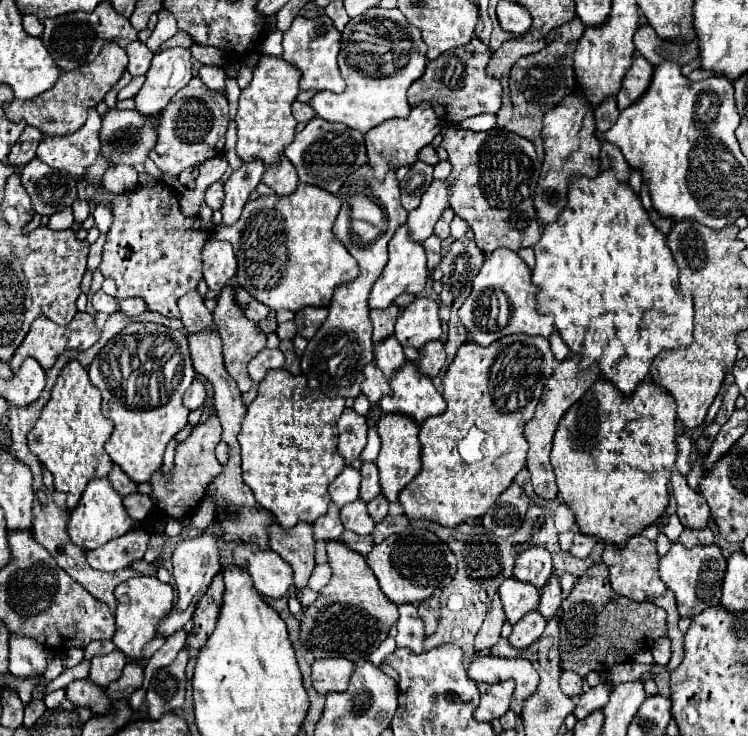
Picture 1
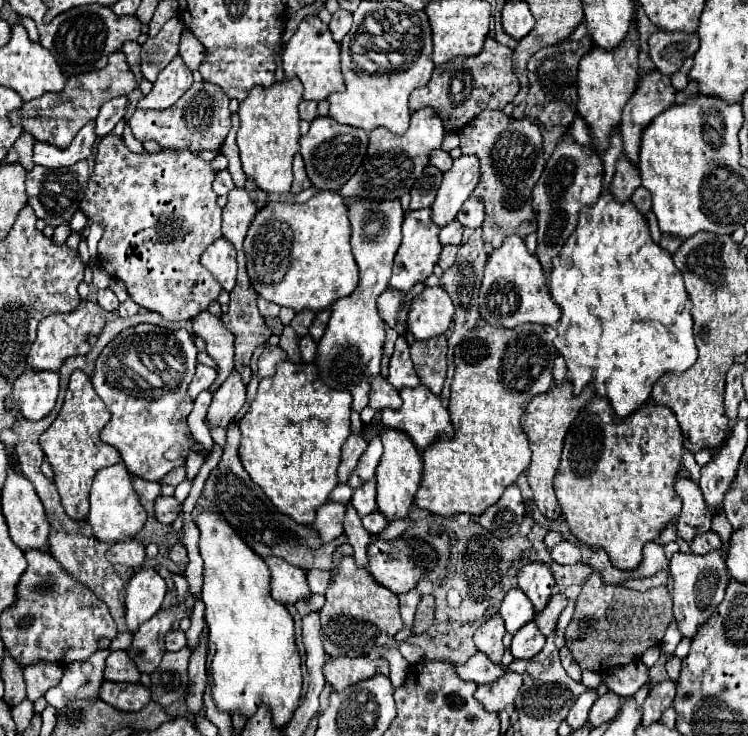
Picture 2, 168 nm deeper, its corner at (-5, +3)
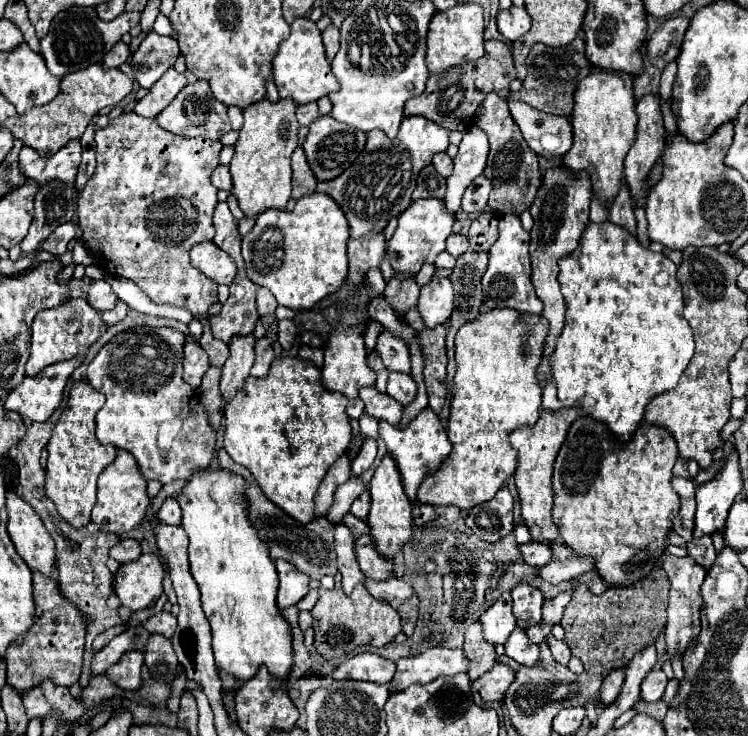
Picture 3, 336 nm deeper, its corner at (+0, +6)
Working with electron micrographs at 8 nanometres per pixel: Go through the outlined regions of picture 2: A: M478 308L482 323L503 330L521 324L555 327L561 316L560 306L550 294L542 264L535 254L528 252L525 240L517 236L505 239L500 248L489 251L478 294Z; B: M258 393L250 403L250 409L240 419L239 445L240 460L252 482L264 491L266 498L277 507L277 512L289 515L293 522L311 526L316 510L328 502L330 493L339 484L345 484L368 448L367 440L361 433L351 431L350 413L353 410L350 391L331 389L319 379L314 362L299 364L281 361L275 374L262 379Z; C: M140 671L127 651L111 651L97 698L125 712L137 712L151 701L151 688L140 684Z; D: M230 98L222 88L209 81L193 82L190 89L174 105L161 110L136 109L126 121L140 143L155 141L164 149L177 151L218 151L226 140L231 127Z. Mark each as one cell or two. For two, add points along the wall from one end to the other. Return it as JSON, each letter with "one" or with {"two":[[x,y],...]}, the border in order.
{"A":"one","B":{"two":[[351,431],[340,447],[340,462],[337,467],[339,483]]},"C":{"two":[[104,680],[129,683],[139,682]]},"D":"one"}

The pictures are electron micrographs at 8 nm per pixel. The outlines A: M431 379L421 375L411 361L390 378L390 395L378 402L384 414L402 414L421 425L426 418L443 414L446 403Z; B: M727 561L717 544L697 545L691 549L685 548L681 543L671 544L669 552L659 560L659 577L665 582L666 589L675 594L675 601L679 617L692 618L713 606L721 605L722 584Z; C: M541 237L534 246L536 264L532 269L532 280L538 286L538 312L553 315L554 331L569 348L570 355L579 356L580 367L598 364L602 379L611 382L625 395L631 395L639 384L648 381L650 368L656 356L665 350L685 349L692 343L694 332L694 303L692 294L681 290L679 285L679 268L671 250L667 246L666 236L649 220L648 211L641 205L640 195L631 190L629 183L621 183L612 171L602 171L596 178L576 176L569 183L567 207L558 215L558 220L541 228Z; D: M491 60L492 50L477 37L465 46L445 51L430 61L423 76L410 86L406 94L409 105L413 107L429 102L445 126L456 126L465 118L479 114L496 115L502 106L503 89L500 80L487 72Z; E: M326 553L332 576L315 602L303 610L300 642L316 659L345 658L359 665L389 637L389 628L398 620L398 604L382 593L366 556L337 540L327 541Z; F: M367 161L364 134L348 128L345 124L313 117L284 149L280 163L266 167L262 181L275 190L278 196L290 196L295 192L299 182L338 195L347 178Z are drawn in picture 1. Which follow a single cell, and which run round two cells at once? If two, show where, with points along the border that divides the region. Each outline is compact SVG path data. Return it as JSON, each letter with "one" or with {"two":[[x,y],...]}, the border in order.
{"A":"one","B":"one","C":"one","D":"one","E":"one","F":{"two":[[283,155],[292,163],[299,181]]}}

